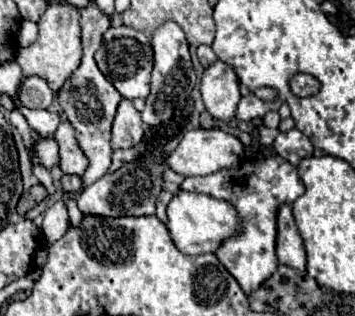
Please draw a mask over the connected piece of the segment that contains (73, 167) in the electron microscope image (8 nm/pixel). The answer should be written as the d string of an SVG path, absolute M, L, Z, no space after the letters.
M64 120L54 136L60 144L60 170L64 174L82 174L88 168L88 158L84 156L84 152L76 142L72 124Z

